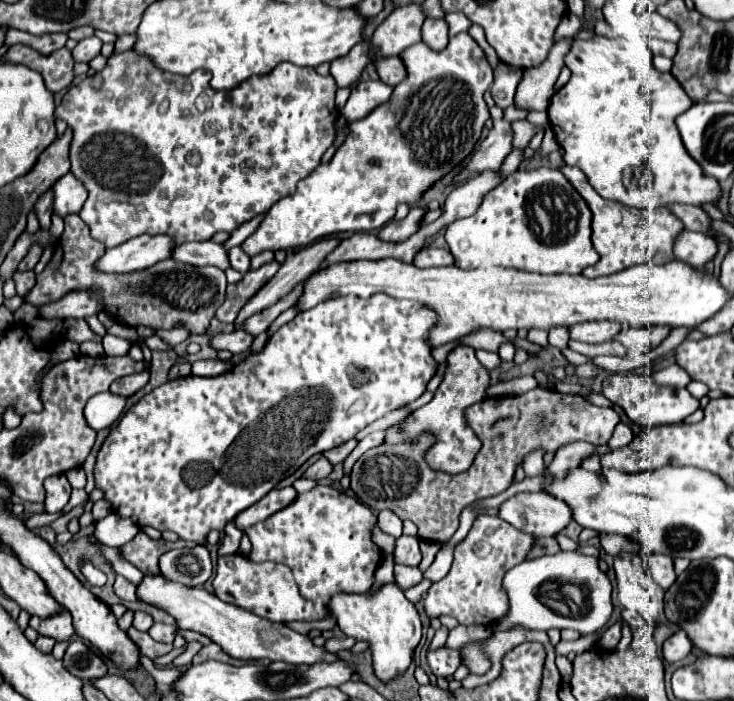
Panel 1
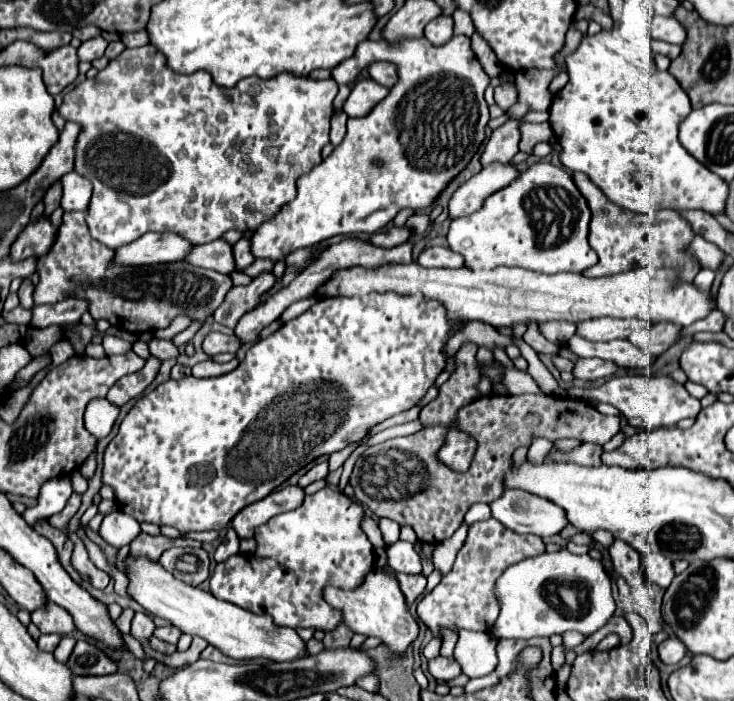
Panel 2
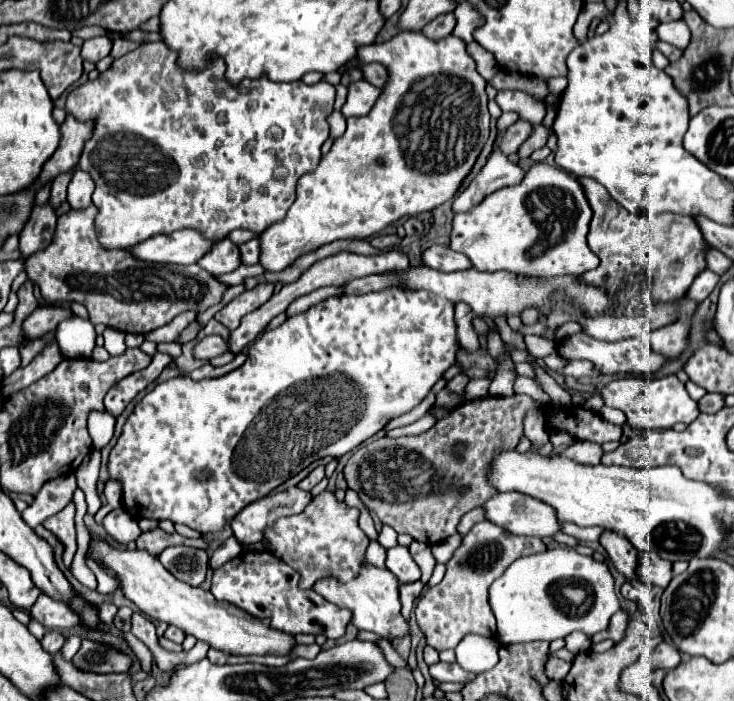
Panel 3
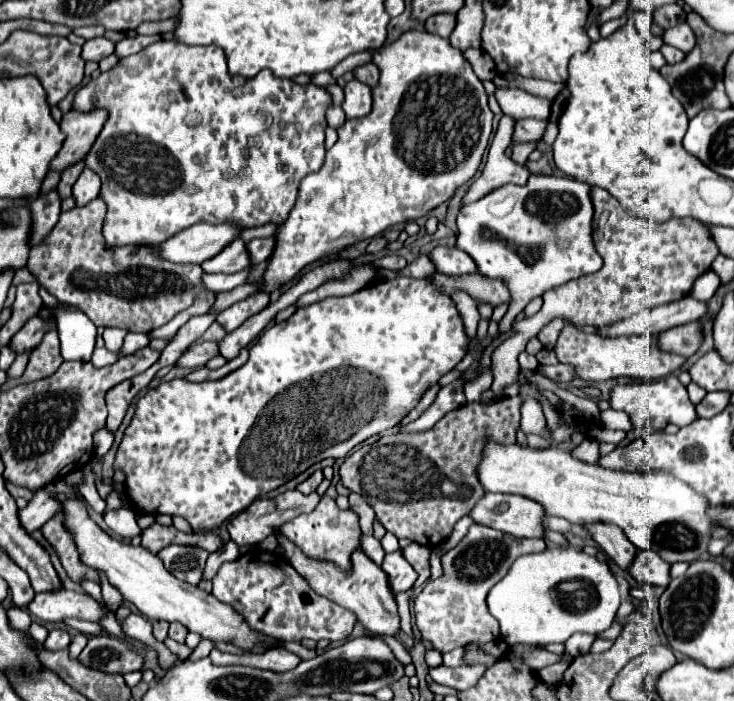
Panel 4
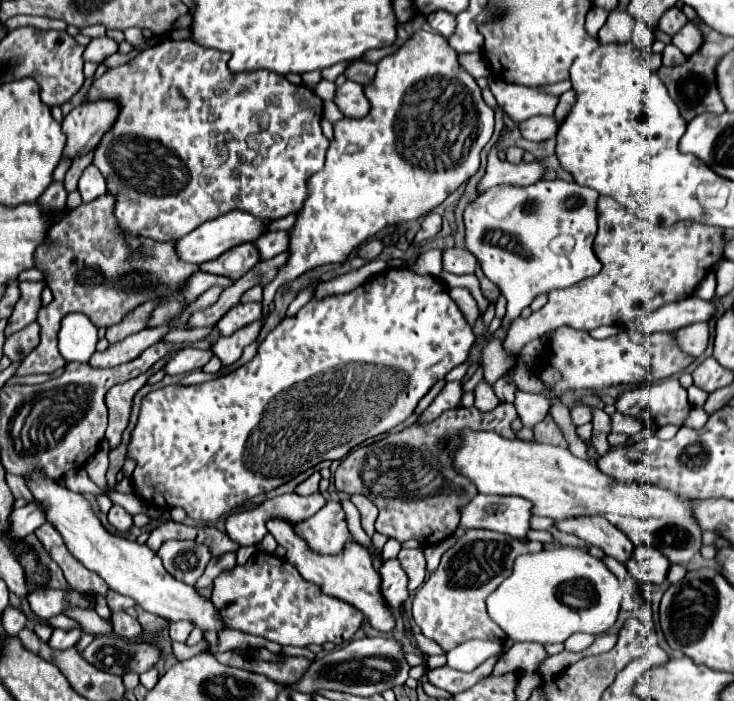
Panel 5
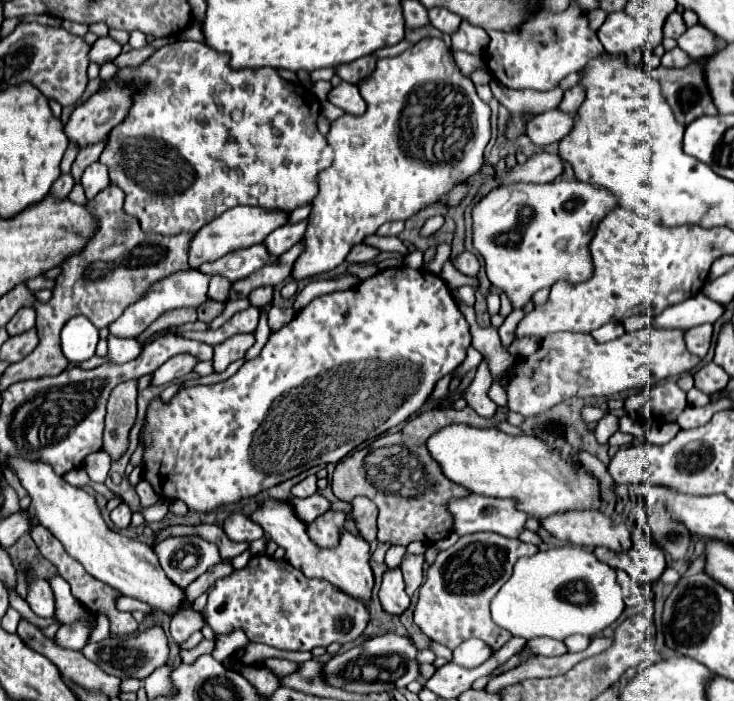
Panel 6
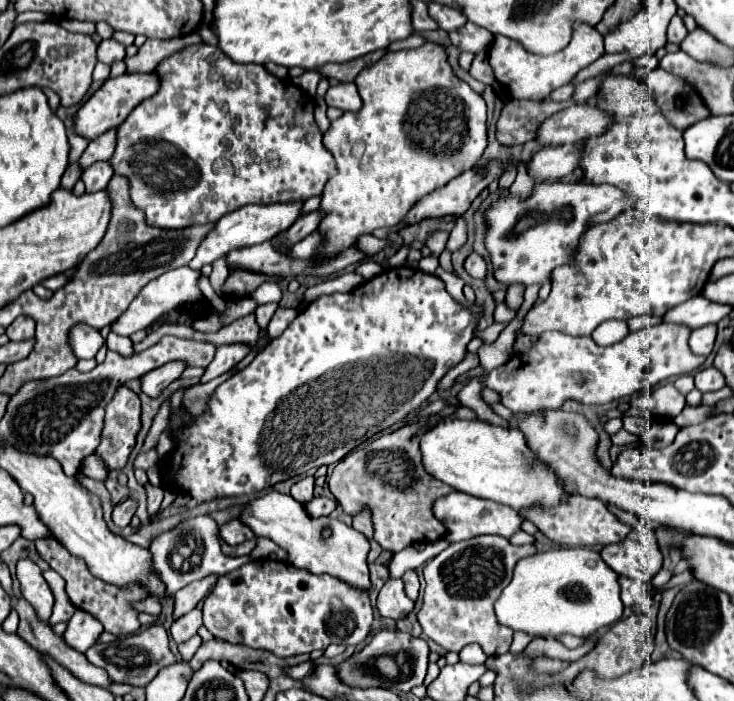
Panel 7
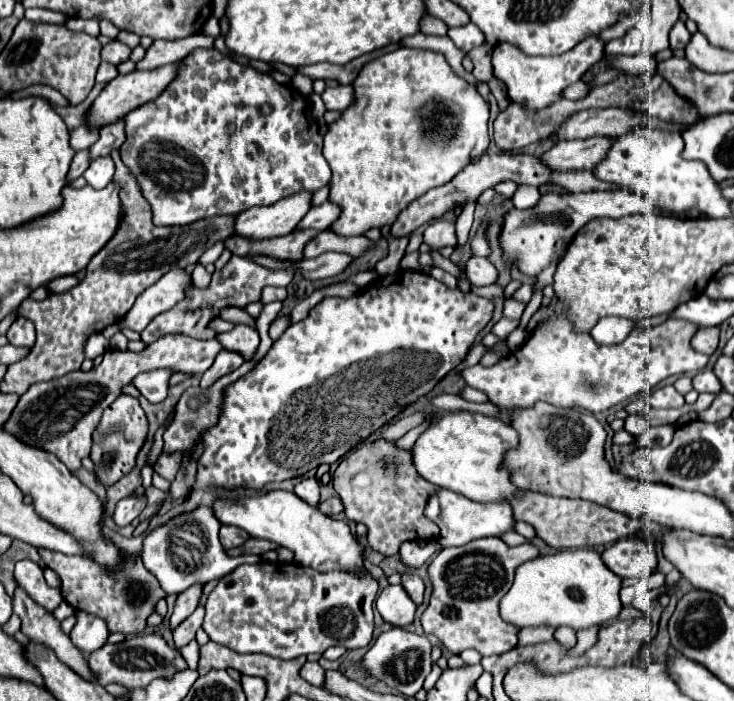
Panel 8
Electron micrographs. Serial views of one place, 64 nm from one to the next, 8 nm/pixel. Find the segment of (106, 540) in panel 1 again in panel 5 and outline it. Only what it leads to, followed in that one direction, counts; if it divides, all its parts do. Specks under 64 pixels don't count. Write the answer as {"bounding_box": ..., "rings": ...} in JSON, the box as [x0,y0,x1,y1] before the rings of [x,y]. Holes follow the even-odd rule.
{"bounding_box":[108,504,132,532],"rings":[[[114,504],[114,506],[110,508],[108,520],[110,520],[110,524],[112,524],[118,532],[126,532],[126,530],[132,528],[132,516],[130,516],[122,506],[118,506],[118,504]]]}

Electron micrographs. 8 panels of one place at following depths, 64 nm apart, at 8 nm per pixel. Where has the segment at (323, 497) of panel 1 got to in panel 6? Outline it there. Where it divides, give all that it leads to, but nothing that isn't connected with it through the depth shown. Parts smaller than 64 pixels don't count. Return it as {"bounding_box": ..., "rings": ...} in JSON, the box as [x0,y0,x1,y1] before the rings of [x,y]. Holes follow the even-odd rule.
{"bounding_box":[308,510,344,548],"rings":[[[330,510],[308,524],[308,534],[318,546],[328,548],[328,546],[336,546],[342,528],[344,528],[344,512]]]}

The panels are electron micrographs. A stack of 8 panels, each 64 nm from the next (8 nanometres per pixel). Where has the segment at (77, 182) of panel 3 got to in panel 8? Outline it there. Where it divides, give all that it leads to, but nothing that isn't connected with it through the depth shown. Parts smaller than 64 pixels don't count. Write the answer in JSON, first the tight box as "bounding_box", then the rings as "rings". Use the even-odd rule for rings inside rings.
{"bounding_box":[84,156,114,188],"rings":[[[102,156],[100,160],[92,160],[90,168],[84,172],[84,178],[92,188],[104,188],[114,176],[112,156]]]}

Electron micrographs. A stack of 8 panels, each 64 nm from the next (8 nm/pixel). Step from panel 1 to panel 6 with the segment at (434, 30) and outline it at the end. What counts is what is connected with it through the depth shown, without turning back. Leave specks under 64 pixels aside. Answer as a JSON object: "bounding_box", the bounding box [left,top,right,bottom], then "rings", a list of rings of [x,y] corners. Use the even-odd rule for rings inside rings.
{"bounding_box":[428,8,462,34],"rings":[[[432,8],[428,10],[428,16],[430,16],[430,24],[446,34],[452,34],[460,26],[460,20],[462,20],[460,16],[456,16],[454,12],[448,12],[446,8]]]}

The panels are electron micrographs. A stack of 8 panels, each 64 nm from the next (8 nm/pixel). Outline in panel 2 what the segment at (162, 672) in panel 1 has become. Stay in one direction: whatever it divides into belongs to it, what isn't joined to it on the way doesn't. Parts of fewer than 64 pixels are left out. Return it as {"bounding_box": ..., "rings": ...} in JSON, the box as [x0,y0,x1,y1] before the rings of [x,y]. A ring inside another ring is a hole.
{"bounding_box":[122,634,147,662],"rings":[[[122,634],[126,647],[142,662],[145,662],[147,656],[142,645],[130,634]]]}

